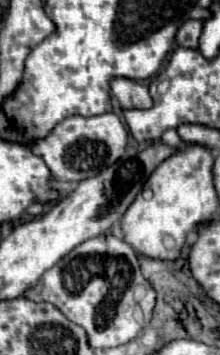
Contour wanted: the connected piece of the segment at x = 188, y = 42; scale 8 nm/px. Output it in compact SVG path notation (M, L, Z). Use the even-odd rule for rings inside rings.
M186 20L176 34L176 44L184 46L184 48L198 48L198 38L202 34L202 26L204 26L202 20Z

